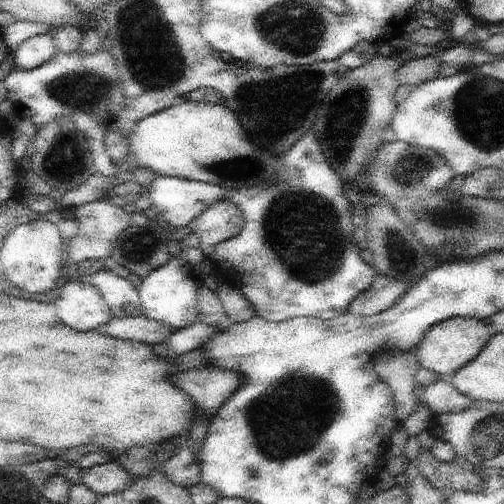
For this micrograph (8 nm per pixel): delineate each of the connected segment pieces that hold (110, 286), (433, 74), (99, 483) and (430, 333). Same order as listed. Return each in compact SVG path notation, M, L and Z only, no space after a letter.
M102 269L80 280L90 282L98 289L114 317L137 317L143 314L138 289L127 279Z
M436 55L405 60L405 64L395 74L399 86L410 84L410 86L417 87L426 81L435 79L440 74L441 64L441 57Z
M112 460L84 469L81 482L99 495L113 495L125 491L134 481L133 474Z
M452 317L436 323L427 330L423 341L415 350L421 368L434 370L442 376L454 375L463 366L478 356L487 345L488 339L493 335L489 324L472 317Z

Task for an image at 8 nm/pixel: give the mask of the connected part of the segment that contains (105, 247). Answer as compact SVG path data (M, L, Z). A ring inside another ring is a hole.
M108 197L78 208L69 210L79 222L79 233L65 246L66 256L71 267L79 262L110 257L111 248L118 237L132 222L131 209L112 204Z

